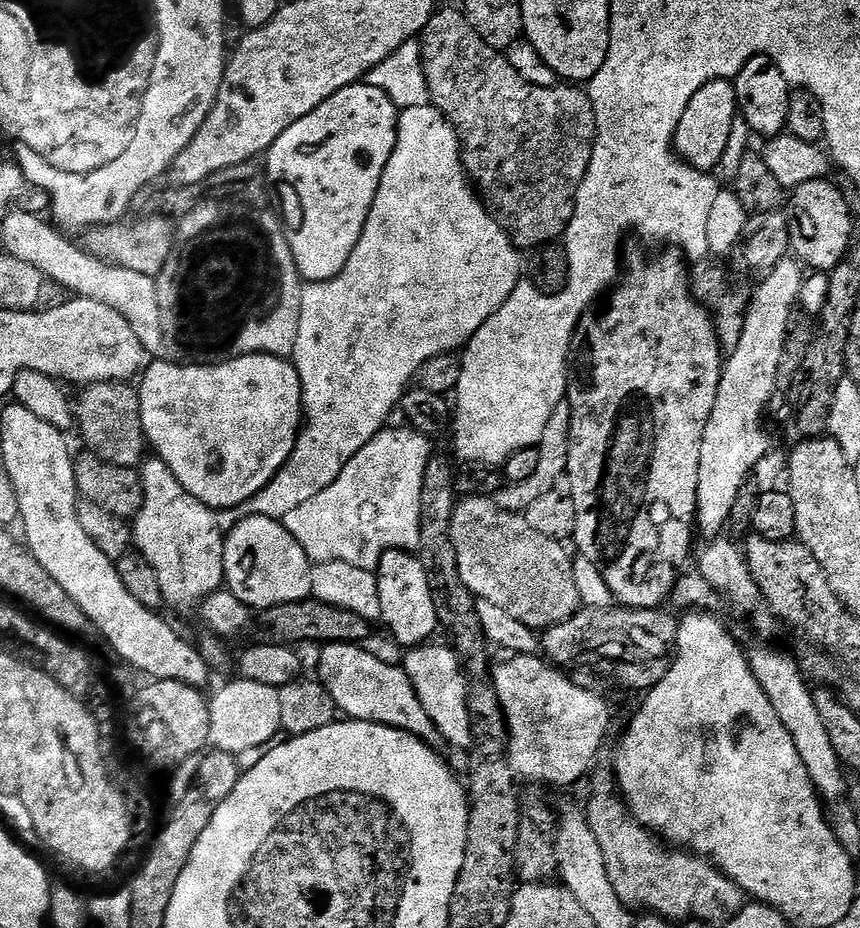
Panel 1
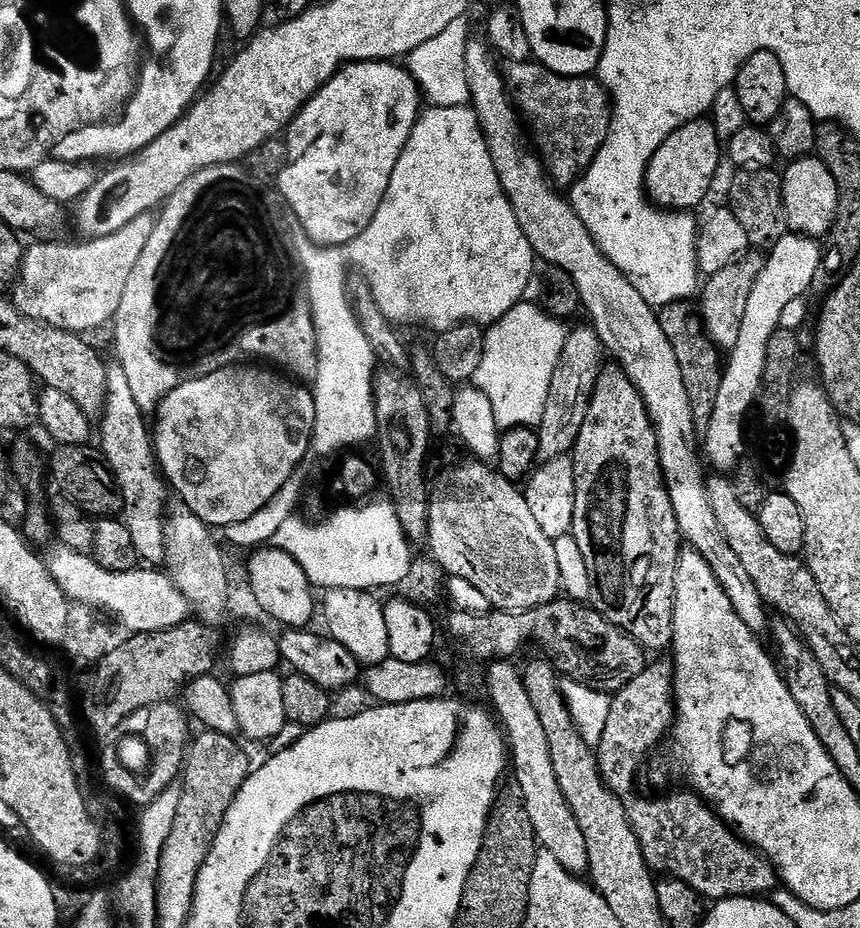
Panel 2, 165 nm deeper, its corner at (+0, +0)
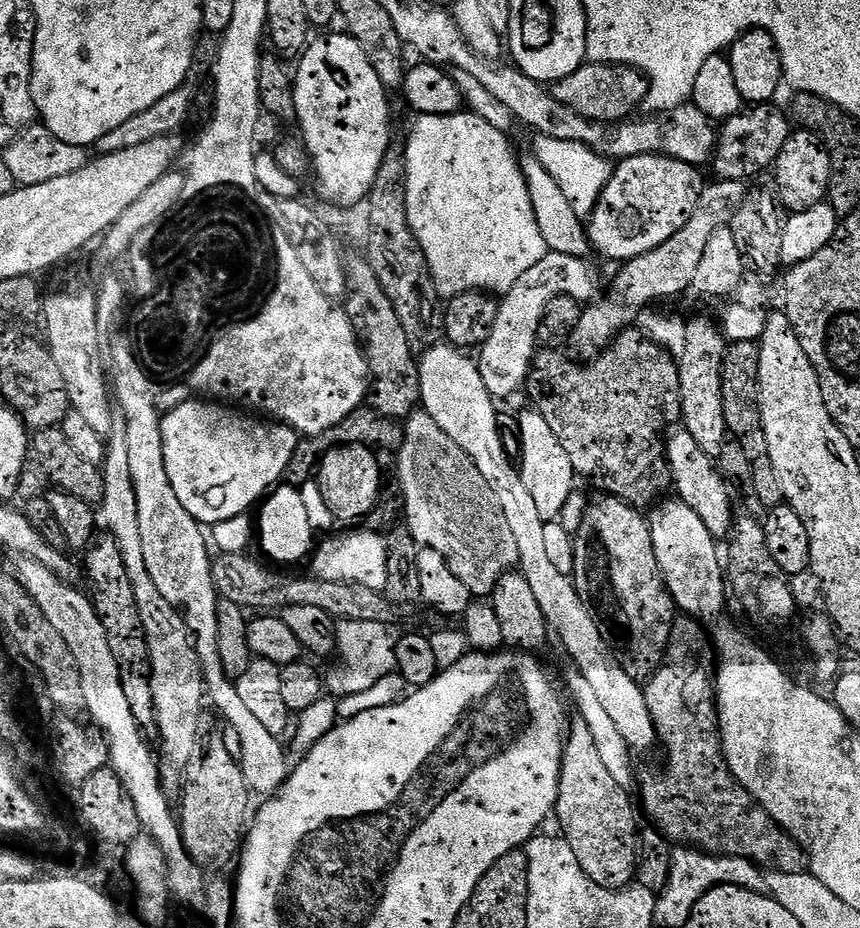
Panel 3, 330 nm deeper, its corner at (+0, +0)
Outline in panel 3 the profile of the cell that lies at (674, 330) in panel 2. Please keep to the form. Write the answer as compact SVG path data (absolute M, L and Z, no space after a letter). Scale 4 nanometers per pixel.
M637 330L621 332L607 348L587 362L568 356L560 352L537 351L526 383L526 393L532 399L531 407L540 412L550 430L554 430L577 477L596 476L607 495L617 496L631 508L651 509L665 495L663 492L673 487L664 427L681 423L679 363L667 349Z

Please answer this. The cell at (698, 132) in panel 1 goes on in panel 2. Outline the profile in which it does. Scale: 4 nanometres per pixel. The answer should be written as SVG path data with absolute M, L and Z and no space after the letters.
M701 118L683 124L674 134L658 146L650 158L644 175L644 191L648 199L657 208L665 210L696 210L696 207L708 196L712 183L716 180L716 171L722 160L722 141L717 136L711 119Z

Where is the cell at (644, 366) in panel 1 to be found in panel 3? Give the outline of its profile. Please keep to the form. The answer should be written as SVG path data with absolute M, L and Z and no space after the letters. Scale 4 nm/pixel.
M607 494L601 495L601 500L596 500L587 505L584 509L584 517L580 523L580 529L574 534L574 543L576 546L577 561L582 562L588 567L588 592L586 588L586 600L590 605L599 625L601 634L608 639L608 645L612 647L612 653L618 658L618 662L622 666L622 670L626 670L626 674L630 674L630 678L634 678L637 682L646 682L660 668L660 663L664 660L664 655L668 649L668 639L672 633L672 625L678 619L678 609L672 603L672 596L668 592L667 586L664 584L664 576L660 572L658 566L658 558L654 554L654 542L652 541L652 531L648 529L648 521L645 513L638 508L631 508L624 500L619 500L617 496Z

